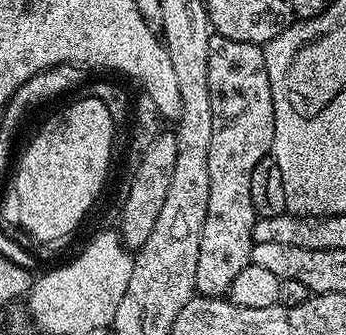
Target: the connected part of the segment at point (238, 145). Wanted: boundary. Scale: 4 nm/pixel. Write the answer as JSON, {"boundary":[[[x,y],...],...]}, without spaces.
{"boundary":[[[213,35],[209,39],[209,103],[213,103],[213,139],[209,139],[209,207],[205,207],[205,223],[201,227],[201,247],[197,251],[195,291],[199,295],[223,295],[230,290],[233,279],[251,264],[251,232],[257,220],[249,183],[253,167],[271,152],[276,127],[273,91],[269,71],[265,67],[263,46],[241,43]]]}

